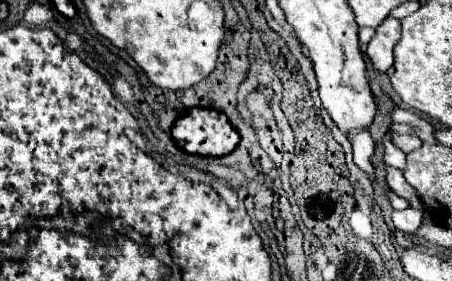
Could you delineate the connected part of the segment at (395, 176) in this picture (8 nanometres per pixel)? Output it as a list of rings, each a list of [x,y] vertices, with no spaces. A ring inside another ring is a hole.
[[[386,166],[386,182],[398,196],[404,196],[406,200],[410,200],[412,208],[422,208],[422,202],[418,200],[418,196],[414,196],[414,188],[410,188],[410,184],[406,184],[400,170],[396,170],[392,166]]]

